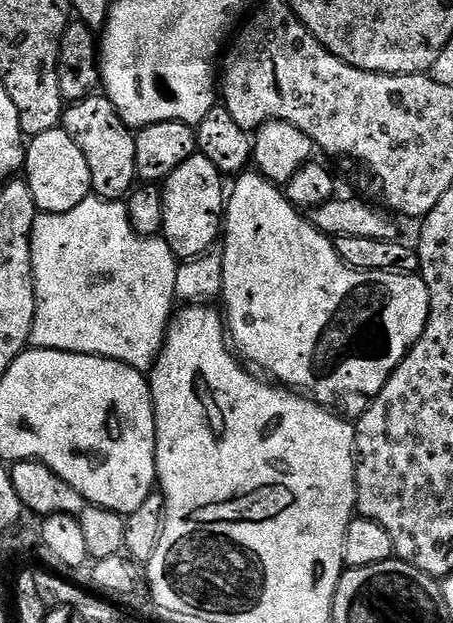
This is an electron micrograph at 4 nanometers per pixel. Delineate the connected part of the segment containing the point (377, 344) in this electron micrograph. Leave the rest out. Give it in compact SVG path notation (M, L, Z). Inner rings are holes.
M244 172L234 179L235 187L230 187L229 197L225 202L225 217L221 227L221 253L224 264L224 280L221 293L222 313L225 315L225 330L229 335L230 345L234 353L244 363L250 364L256 371L270 376L276 383L287 388L294 388L304 395L310 396L320 406L326 406L343 416L364 414L372 400L385 388L392 372L401 364L401 360L417 344L421 332L425 332L425 324L429 320L429 288L425 288L425 280L418 274L390 274L389 272L365 272L347 266L337 256L335 243L310 221L288 200L286 193L274 182L258 172Z

